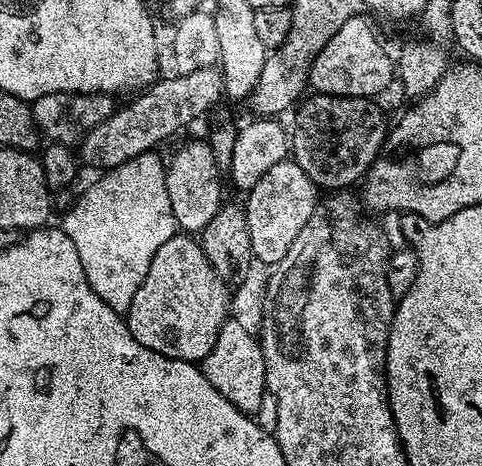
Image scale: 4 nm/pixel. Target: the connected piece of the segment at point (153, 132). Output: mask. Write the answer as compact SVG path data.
M218 66L170 77L160 77L152 82L128 106L123 106L120 110L118 107L104 122L97 124L97 128L90 130L83 141L78 143L78 157L86 165L88 162L91 166L100 166L100 171L103 172L136 161L140 156L154 151L158 142L173 137L182 126L201 117L218 98L224 97L223 72Z

